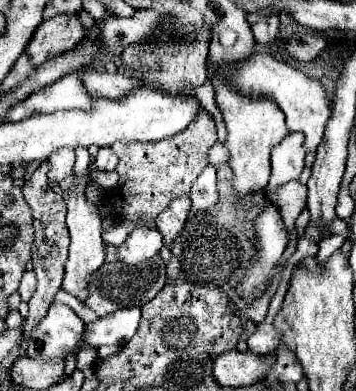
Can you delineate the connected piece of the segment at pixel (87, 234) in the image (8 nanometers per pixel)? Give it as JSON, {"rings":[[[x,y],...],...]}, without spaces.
{"rings":[[[77,147],[77,161],[73,167],[73,175],[75,175],[75,189],[65,193],[65,203],[67,203],[67,227],[69,227],[69,235],[71,235],[71,245],[69,245],[69,257],[65,263],[65,277],[63,277],[63,291],[75,295],[81,303],[87,301],[87,293],[89,293],[89,277],[105,263],[105,243],[101,241],[101,233],[103,233],[103,223],[101,217],[97,215],[95,205],[87,199],[85,195],[85,187],[87,187],[87,173],[89,173],[89,157],[88,149],[85,147]]]}

